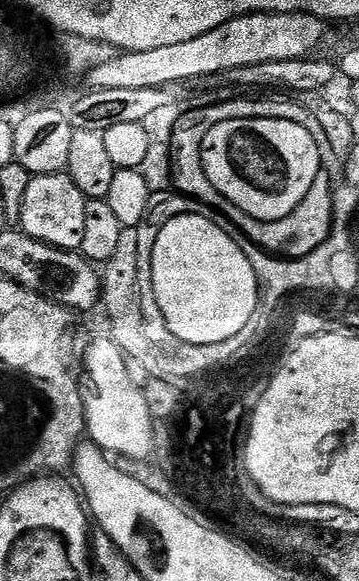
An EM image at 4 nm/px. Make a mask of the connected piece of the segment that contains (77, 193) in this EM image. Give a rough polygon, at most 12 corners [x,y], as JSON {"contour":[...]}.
{"contour":[[65,172],[34,176],[20,231],[80,249],[85,195]]}

